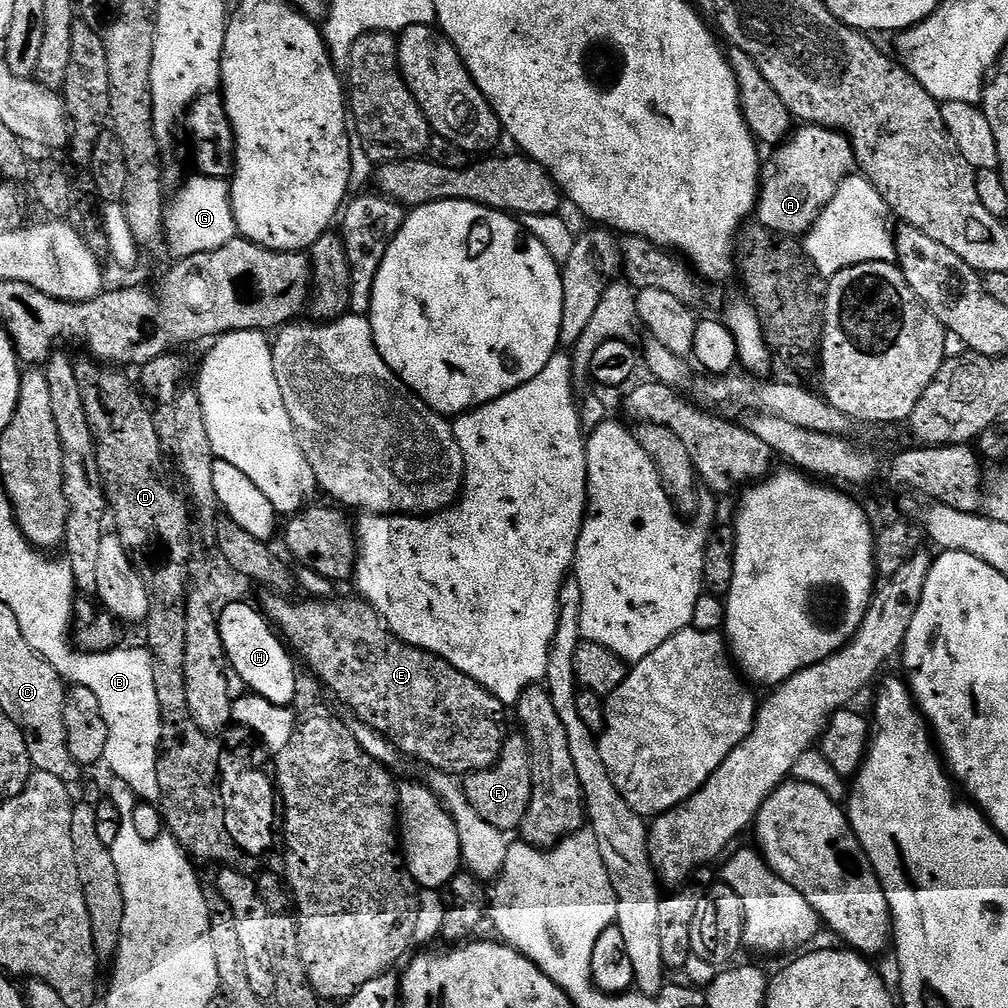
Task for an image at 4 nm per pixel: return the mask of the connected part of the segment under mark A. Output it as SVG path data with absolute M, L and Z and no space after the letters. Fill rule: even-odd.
M804 124L797 127L792 135L775 149L776 157L772 165L767 165L762 176L760 198L754 213L759 227L767 228L782 236L800 238L807 234L814 226L814 222L822 214L822 210L834 198L834 194L846 177L853 175L856 168L856 156L852 153L852 143L843 132L836 132L833 128L822 128L818 124Z

